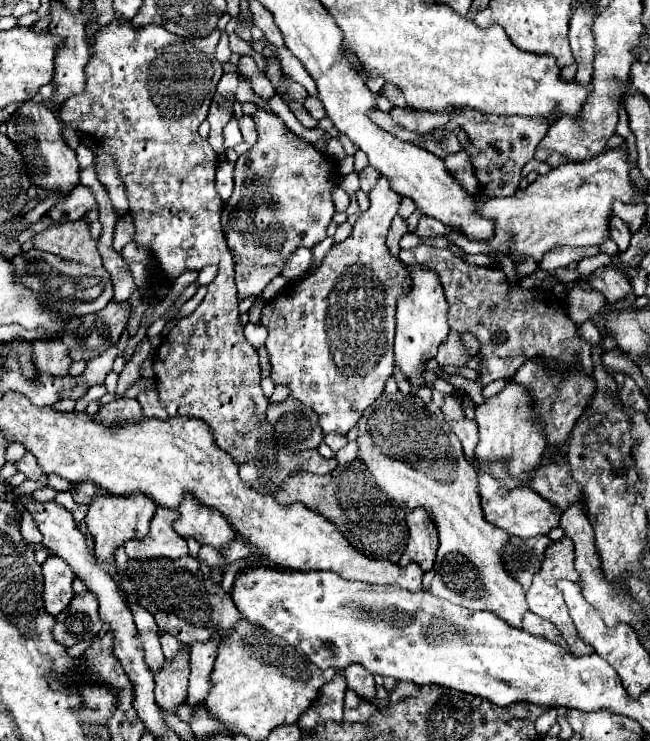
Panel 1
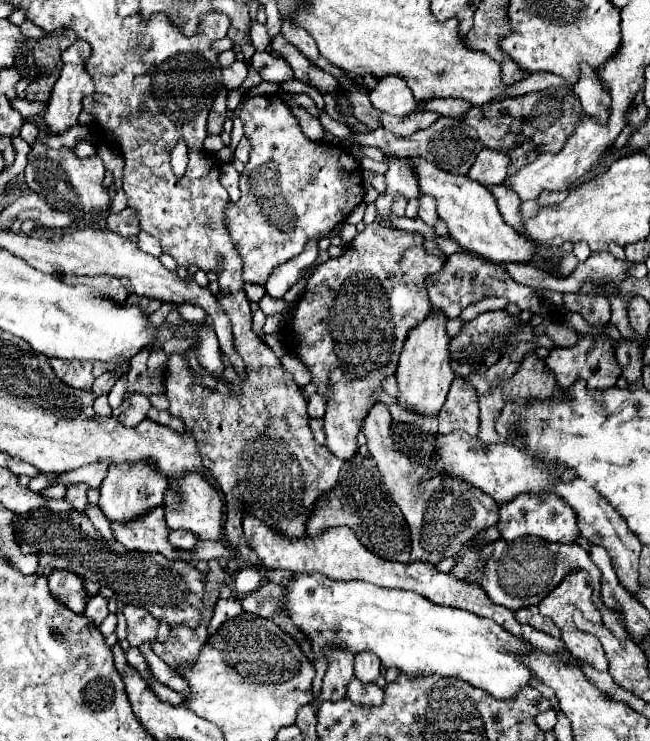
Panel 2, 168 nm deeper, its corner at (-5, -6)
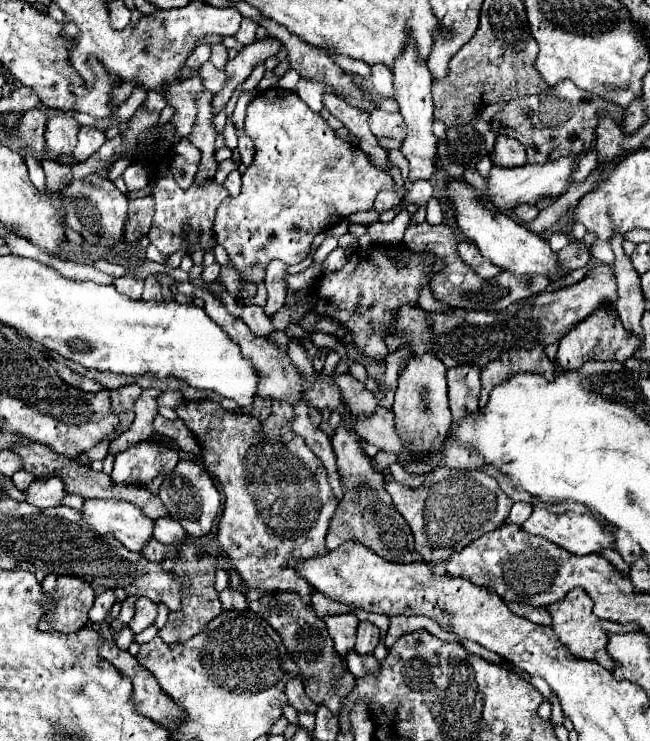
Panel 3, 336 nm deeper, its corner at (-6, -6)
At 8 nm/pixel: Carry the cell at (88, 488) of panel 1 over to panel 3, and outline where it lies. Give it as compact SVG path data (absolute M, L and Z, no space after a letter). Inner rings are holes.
M56 476L46 480L34 480L26 490L26 502L38 508L60 506L64 496L66 488L62 488L62 480L58 480Z

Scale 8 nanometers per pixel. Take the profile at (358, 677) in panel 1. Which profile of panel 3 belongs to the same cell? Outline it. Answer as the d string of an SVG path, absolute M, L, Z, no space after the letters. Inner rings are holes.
M364 620L358 624L358 632L356 632L356 652L358 654L372 654L376 644L380 640L380 628L374 626L372 622Z

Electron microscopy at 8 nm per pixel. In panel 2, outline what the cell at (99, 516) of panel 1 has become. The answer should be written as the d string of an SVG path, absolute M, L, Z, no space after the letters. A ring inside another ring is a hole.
M109 468L99 488L99 508L107 520L127 524L145 516L149 510L161 506L167 486L169 484L165 484L165 480L157 476L157 472L149 472L149 468Z

